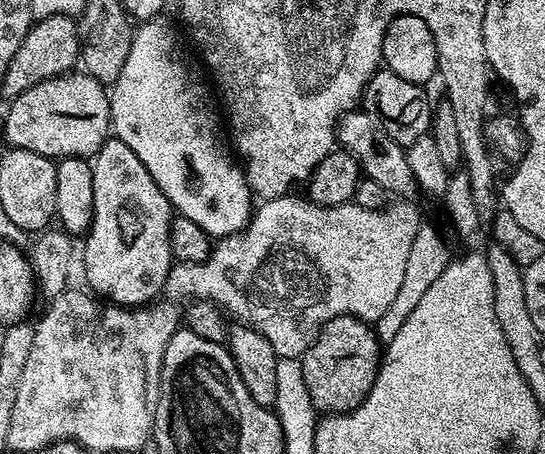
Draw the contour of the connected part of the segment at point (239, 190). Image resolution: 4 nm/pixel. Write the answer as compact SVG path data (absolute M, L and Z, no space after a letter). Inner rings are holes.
M164 19L143 21L132 33L126 66L122 66L122 74L118 74L110 86L111 131L115 139L126 142L126 146L138 154L138 162L146 166L148 176L154 178L168 203L179 215L202 226L202 230L213 238L242 232L254 211L252 190L248 187L243 167L226 143L225 133L224 136L220 133L222 120L216 117L216 108L212 105L212 96L203 78L194 69L188 68L184 52L180 49L180 40L176 37L176 28Z

